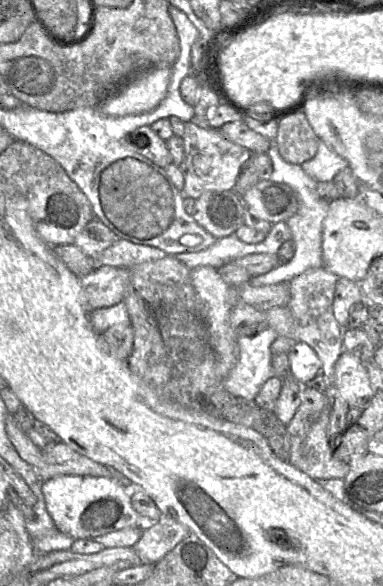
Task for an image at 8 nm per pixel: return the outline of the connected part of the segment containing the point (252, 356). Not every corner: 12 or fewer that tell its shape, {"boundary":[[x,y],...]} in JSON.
{"boundary":[[270,326],[239,336],[228,393],[253,401],[275,376]]}

